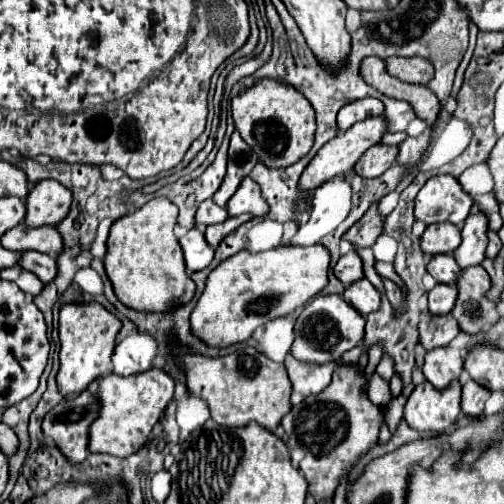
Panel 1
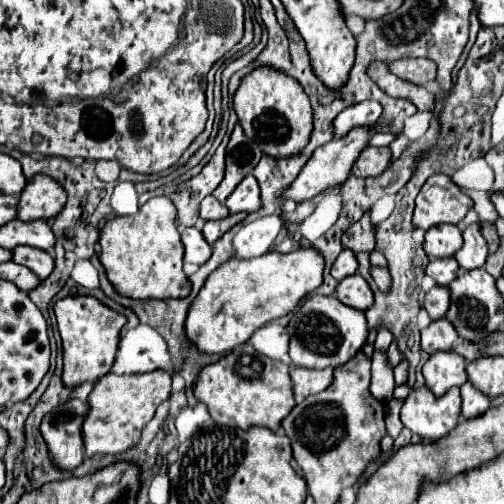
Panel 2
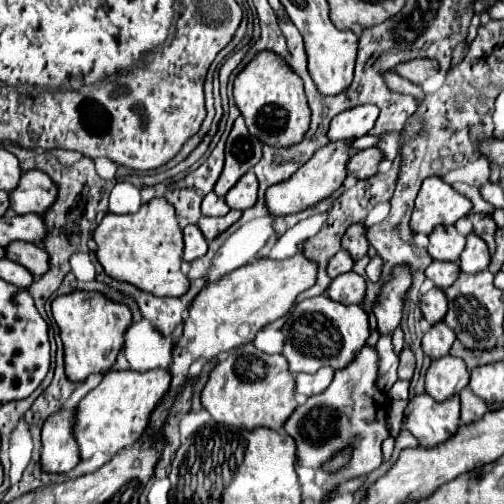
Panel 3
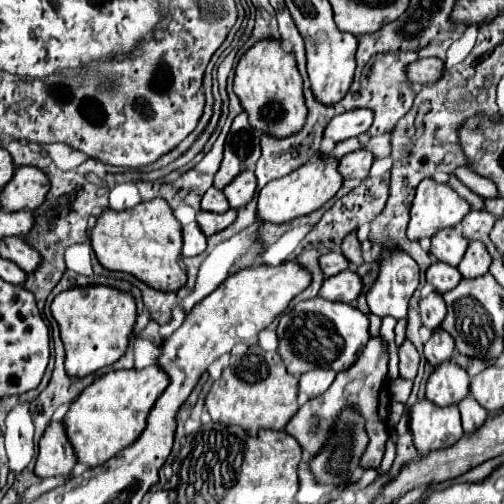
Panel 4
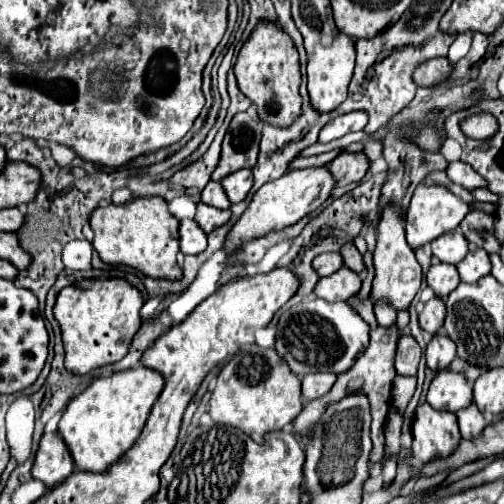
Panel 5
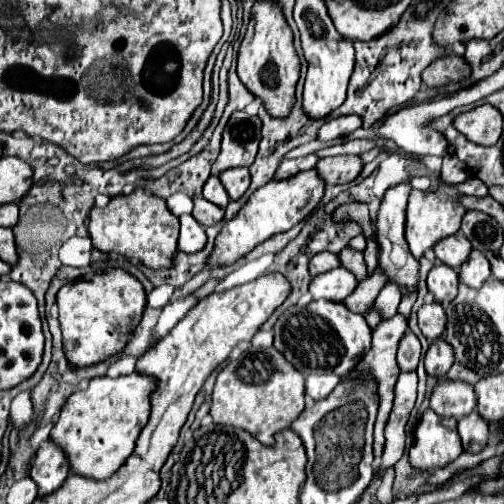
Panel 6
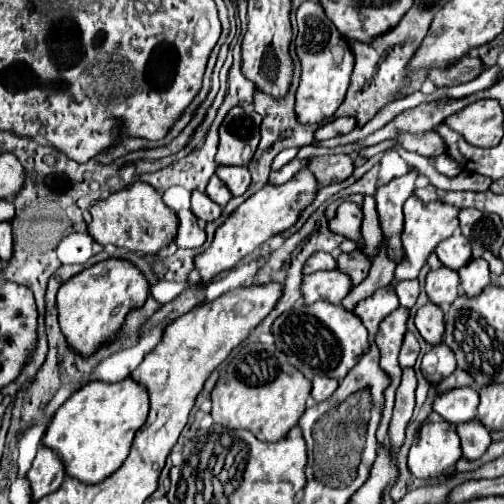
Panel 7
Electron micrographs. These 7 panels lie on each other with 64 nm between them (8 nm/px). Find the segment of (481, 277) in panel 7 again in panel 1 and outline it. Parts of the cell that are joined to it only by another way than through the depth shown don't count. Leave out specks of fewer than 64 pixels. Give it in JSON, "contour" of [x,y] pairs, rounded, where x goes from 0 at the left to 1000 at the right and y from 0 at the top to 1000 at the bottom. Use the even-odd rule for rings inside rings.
{"contour":[[[956,421],[933,425],[925,433],[917,452],[917,484],[901,500],[901,512],[917,536],[933,528],[948,528],[964,512],[964,480],[968,480],[964,452],[968,444]]]}

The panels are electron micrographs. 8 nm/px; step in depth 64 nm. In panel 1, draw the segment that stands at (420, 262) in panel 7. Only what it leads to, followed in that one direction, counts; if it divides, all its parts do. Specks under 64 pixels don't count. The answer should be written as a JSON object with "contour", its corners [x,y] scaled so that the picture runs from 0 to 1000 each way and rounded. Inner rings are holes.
{"contour":[[[857,349],[825,389],[821,429],[845,448],[865,440],[913,444],[937,413],[937,389],[917,377],[901,349]]]}

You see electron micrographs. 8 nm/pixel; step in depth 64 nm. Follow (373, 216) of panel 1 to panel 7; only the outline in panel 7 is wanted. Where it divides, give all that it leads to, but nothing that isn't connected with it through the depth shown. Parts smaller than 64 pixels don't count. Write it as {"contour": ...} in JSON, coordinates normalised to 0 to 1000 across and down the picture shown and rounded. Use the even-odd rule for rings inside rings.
{"contour":[[[702,496],[694,504],[675,504],[671,508],[671,536],[694,548],[698,567],[710,567],[730,548],[734,516],[714,496]]]}

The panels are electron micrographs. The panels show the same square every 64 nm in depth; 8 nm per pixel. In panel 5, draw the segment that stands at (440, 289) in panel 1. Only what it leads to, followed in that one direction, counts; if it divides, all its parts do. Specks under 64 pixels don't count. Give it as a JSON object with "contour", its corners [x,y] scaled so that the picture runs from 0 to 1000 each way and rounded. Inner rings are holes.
{"contour":[[[857,591],[849,603],[841,603],[837,619],[829,623],[833,651],[857,667],[869,663],[869,655],[881,647],[881,627],[885,627],[885,607],[873,591]]]}

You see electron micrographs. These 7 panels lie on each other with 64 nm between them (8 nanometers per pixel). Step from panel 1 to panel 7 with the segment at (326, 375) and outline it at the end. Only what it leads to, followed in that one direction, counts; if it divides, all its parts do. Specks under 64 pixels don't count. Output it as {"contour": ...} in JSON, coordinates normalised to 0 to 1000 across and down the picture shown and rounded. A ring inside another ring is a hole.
{"contour":[[[627,746],[627,750],[619,754],[619,790],[623,790],[627,798],[651,794],[651,786],[659,786],[659,778],[663,778],[667,770],[671,770],[671,754]]]}

